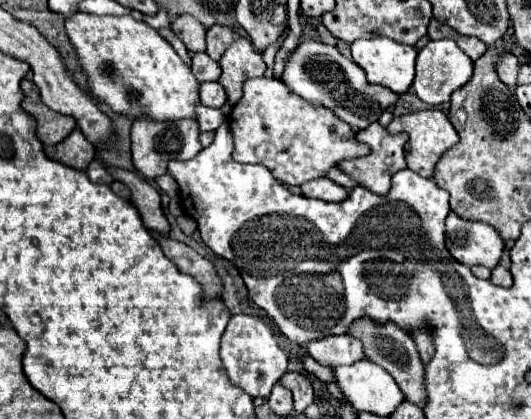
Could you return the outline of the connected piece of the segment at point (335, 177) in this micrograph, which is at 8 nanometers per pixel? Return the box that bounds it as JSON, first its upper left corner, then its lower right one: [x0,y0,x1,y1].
[327,166,359,190]

